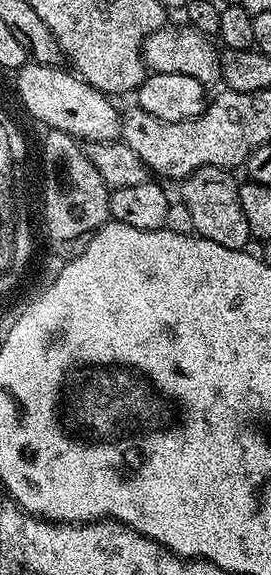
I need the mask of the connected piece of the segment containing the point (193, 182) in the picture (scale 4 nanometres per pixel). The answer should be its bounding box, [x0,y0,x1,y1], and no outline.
[180,166,252,250]

